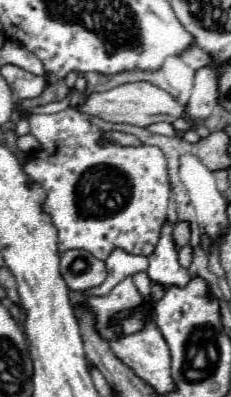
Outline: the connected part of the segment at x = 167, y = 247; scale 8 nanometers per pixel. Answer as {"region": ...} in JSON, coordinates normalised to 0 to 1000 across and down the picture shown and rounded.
{"region":[[[710,564],[701,574],[701,599],[675,620],[675,630],[641,645],[641,700],[649,710],[693,715],[710,730],[745,725],[745,720],[805,720],[823,710],[823,695],[805,685],[805,675],[788,675],[771,665],[771,635],[753,625],[753,605],[736,594],[736,564]]]}

